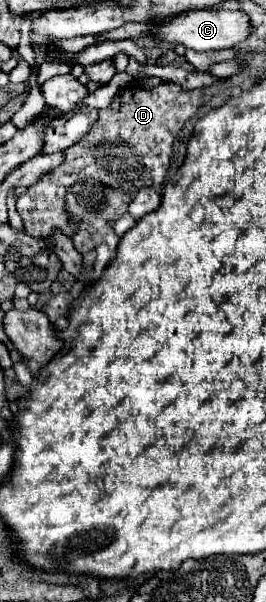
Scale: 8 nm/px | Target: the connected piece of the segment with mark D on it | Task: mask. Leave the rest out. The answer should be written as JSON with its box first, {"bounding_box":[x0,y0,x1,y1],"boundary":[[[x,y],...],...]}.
{"bounding_box":[17,83,201,239],"boundary":[[[163,83],[163,85],[153,87],[151,91],[133,89],[133,87],[117,91],[111,105],[107,109],[99,109],[99,113],[97,113],[99,117],[93,123],[93,127],[89,129],[89,133],[83,139],[79,139],[75,145],[71,145],[63,151],[63,163],[57,169],[49,171],[47,175],[41,175],[37,179],[37,183],[33,183],[27,189],[27,193],[17,199],[17,211],[25,223],[25,233],[31,237],[47,239],[55,231],[61,231],[63,235],[73,237],[75,223],[69,223],[69,213],[65,209],[65,195],[67,195],[67,189],[77,181],[85,181],[91,177],[103,185],[109,185],[115,189],[119,187],[127,193],[137,193],[143,187],[161,185],[167,175],[167,169],[169,169],[173,141],[175,141],[177,133],[181,131],[181,127],[185,125],[185,121],[197,113],[199,103],[201,103],[201,89],[183,91],[177,83]]]}

